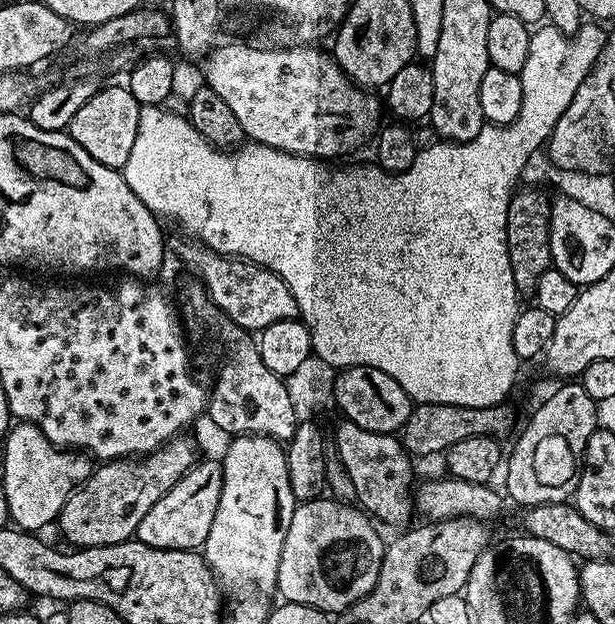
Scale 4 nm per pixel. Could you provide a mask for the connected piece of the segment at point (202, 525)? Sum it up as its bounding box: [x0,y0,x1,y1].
[135,461,223,551]

